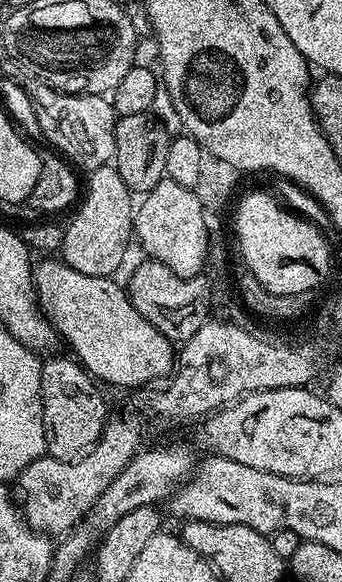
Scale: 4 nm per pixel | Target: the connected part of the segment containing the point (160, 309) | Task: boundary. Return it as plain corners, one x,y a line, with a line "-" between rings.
151,259
144,262
132,273
132,278
126,281
128,300
151,325
158,327
162,336
173,343
189,341
210,320
212,313
212,285
207,276
179,277
166,267
166,263
158,263

